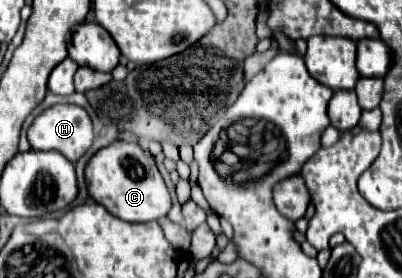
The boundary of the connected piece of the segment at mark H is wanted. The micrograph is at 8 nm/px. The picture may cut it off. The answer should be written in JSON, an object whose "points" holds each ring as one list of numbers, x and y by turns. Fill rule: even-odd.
{"points":[[53,104,35,116,27,130,27,138,33,150,55,150,63,154,69,162,77,162,93,142,93,126,87,112,75,104]]}

